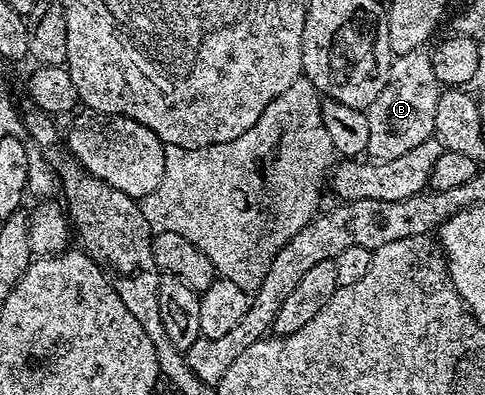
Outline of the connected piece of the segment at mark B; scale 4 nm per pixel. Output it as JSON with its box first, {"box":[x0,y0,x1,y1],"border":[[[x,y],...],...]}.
{"box":[365,47,443,162],"border":[[[420,47],[411,53],[396,56],[387,85],[383,85],[383,93],[379,93],[379,97],[375,97],[373,104],[367,108],[369,137],[365,155],[372,162],[395,161],[395,157],[411,153],[415,145],[423,145],[423,141],[434,138],[443,84],[435,77],[433,55],[427,52],[425,47]]]}

